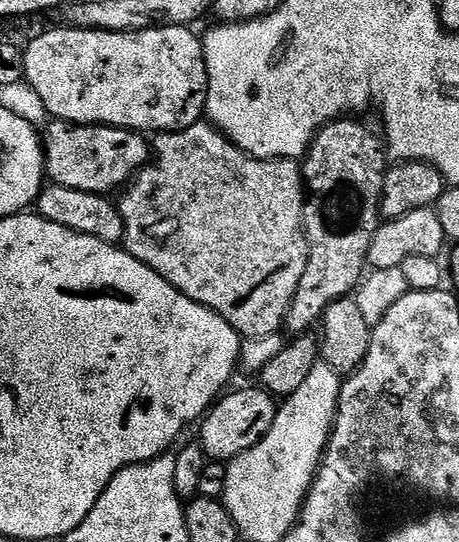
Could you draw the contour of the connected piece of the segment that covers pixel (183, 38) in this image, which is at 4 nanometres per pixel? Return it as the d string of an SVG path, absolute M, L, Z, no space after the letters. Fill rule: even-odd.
M63 26L64 28L54 28L51 32L46 32L43 36L38 36L30 45L25 45L24 55L26 57L26 74L24 77L25 83L31 84L34 87L36 95L42 99L42 104L51 112L51 117L59 120L65 120L68 124L76 124L79 126L105 126L107 128L129 128L139 134L161 134L163 132L180 132L184 128L191 128L192 125L199 123L203 119L204 113L206 112L206 89L208 87L208 81L206 79L206 53L204 51L204 44L201 39L198 40L193 36L191 29L186 26L158 26L162 28L146 28L150 26L142 26L137 30L127 30L125 32L104 32L101 30L95 30L92 28L75 28L73 26Z

